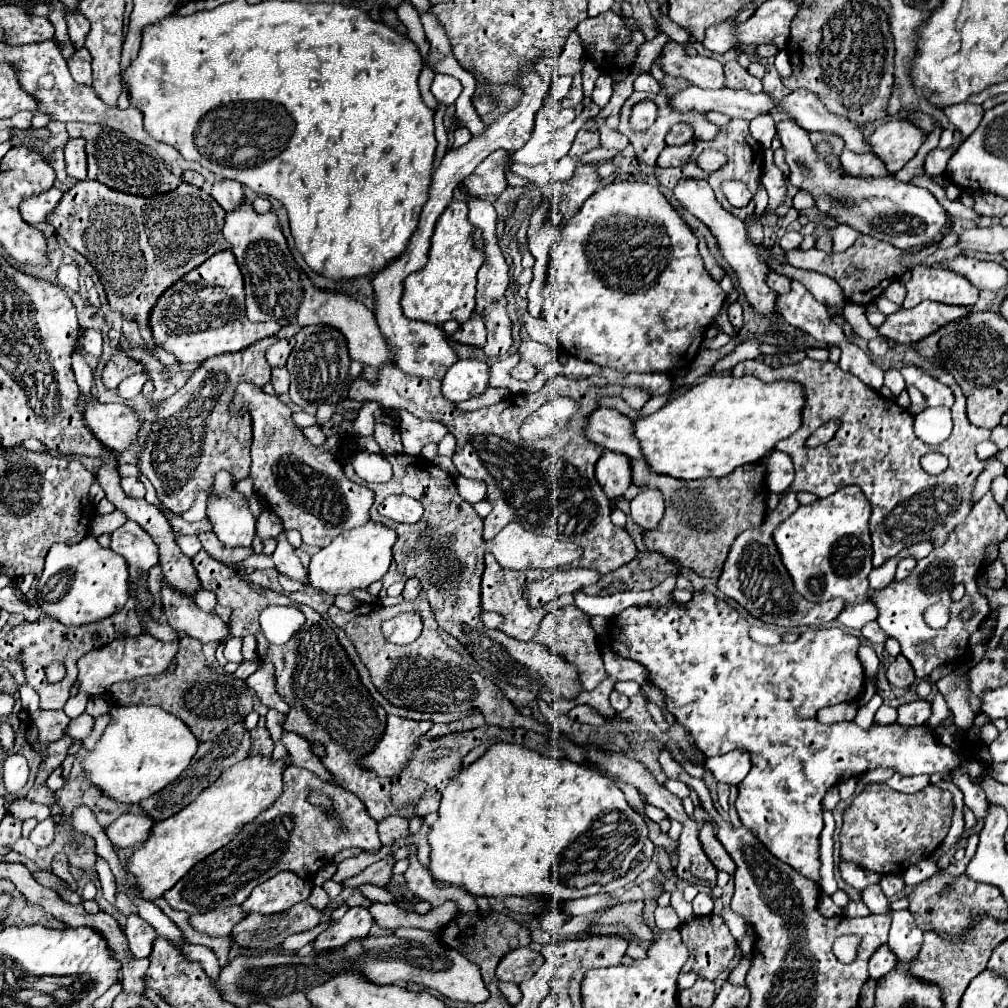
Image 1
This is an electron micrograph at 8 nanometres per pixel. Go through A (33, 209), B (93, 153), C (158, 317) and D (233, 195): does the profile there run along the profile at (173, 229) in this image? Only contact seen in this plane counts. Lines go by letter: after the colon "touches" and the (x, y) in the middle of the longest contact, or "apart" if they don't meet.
A: touches (54, 208)
B: touches (129, 193)
C: touches (180, 278)
D: touches (216, 201)

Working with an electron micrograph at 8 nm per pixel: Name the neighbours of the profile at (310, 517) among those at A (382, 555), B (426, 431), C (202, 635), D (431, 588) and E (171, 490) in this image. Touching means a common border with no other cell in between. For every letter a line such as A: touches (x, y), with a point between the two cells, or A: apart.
A: touches (343, 533)
B: apart
C: apart
D: touches (359, 484)
E: touches (248, 413)

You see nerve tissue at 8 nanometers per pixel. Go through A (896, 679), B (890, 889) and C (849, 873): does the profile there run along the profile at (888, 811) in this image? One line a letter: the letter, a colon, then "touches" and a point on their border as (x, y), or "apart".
A: apart
B: touches (891, 873)
C: touches (862, 866)

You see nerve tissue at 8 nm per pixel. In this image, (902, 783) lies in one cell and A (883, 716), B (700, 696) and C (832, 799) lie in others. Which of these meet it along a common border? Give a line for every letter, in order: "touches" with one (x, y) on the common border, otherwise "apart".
A: apart
B: touches (911, 775)
C: apart

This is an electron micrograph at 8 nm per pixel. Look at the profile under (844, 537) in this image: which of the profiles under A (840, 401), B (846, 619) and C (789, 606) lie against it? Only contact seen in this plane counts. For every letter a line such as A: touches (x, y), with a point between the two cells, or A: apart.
A: touches (868, 516)
B: touches (856, 603)
C: touches (789, 573)

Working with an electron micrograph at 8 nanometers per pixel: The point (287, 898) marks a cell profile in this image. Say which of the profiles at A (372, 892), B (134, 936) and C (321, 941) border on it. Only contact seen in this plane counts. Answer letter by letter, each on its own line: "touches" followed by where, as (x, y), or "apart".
A: apart
B: apart
C: apart

